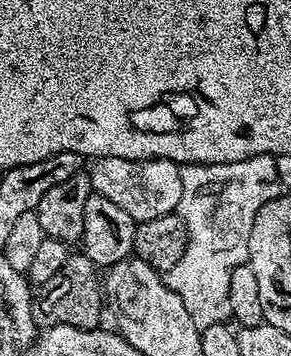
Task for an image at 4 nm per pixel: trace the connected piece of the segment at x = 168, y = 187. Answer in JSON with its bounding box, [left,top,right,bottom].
[91,157,182,223]

